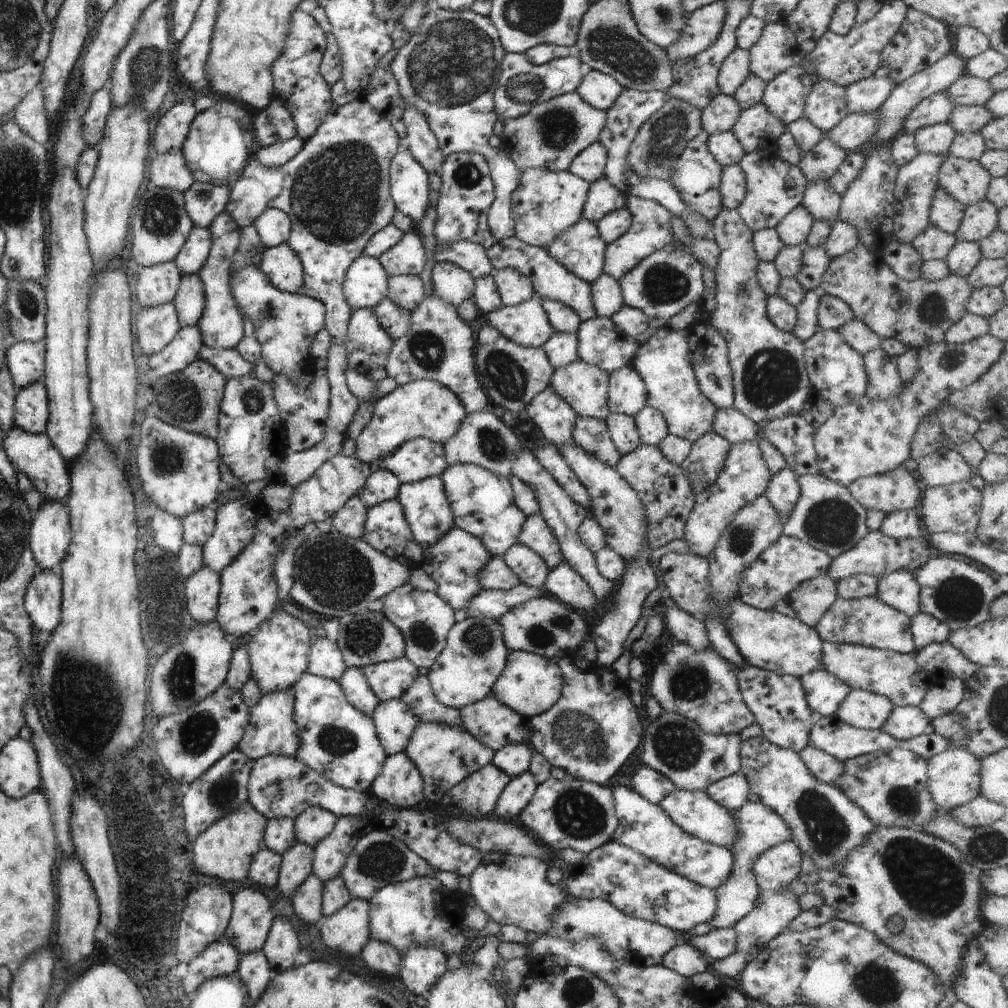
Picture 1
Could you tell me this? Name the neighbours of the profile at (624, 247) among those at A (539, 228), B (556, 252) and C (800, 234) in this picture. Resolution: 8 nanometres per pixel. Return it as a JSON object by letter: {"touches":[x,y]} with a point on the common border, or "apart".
{"A":"apart","B":{"touches":[603,258]},"C":"apart"}

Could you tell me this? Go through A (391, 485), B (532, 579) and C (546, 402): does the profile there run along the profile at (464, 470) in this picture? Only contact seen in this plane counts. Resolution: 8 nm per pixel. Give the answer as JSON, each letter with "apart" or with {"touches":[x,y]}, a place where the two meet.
{"A":"apart","B":{"touches":[506,549]},"C":"apart"}

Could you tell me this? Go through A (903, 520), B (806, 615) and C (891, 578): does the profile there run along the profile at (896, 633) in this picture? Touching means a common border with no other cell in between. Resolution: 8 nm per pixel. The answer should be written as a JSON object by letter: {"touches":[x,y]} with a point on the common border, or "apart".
{"A":"apart","B":{"touches":[824,612]},"C":{"touches":[891,607]}}

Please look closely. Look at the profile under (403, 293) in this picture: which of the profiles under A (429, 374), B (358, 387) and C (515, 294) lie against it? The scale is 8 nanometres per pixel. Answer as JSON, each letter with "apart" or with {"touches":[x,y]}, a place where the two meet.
{"A":{"touches":[417,304]},"B":"apart","C":"apart"}

